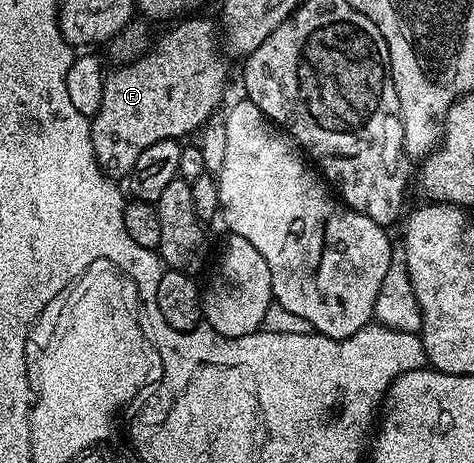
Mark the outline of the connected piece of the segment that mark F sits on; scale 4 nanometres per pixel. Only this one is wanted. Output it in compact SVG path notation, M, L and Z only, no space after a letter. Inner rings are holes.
M193 17L181 19L174 29L169 29L157 42L146 48L140 55L116 66L117 70L113 74L105 77L105 86L103 87L102 103L99 111L91 118L89 130L91 131L91 147L95 151L95 159L99 163L99 167L107 176L114 179L128 178L131 167L135 167L135 159L139 159L139 155L143 155L143 151L147 147L151 147L151 143L159 143L160 141L171 141L174 139L185 139L189 133L200 130L201 126L218 112L217 109L221 105L221 96L225 93L225 61L221 57L217 57L217 45L219 49L219 29L216 24L213 25L205 17Z

